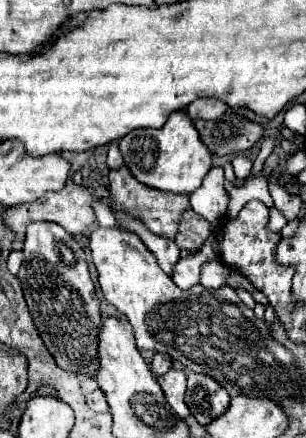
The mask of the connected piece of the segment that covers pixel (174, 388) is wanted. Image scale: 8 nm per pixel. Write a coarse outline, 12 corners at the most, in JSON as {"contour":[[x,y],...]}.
{"contour":[[171,368],[157,376],[169,406],[183,420],[187,374]]}

